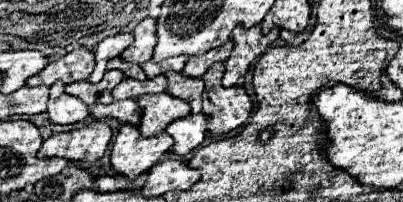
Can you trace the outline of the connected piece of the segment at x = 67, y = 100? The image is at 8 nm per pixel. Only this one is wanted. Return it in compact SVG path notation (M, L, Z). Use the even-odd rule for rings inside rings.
M56 82L50 86L48 98L48 118L54 124L76 124L88 116L88 106L78 98L72 98L64 92L64 84Z

